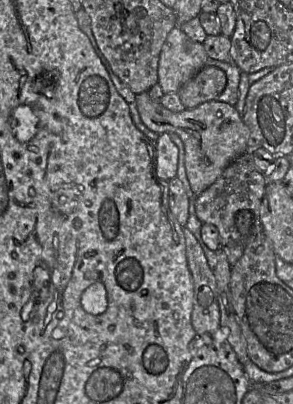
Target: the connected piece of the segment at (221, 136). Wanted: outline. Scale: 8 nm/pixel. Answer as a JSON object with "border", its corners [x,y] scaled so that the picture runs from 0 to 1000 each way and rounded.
{"border":[[[488,228],[464,235],[464,260],[478,295],[502,317],[536,332],[601,329],[628,354],[635,433],[666,485],[717,463],[809,389],[853,374],[843,354],[853,322],[802,262],[778,255],[720,248],[659,270],[597,280],[556,265],[549,255],[526,252],[505,228]]]}

